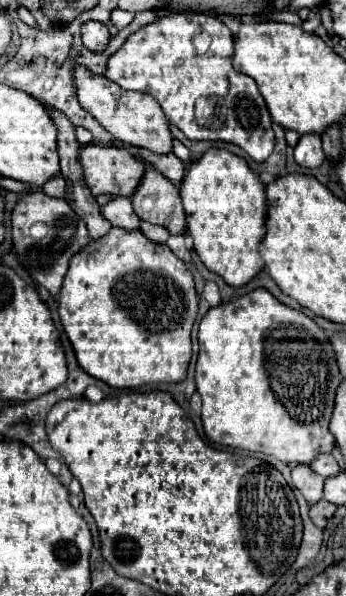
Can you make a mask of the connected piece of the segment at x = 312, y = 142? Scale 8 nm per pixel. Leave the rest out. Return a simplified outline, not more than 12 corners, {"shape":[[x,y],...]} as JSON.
{"shape":[[305,133],[295,145],[295,161],[315,169],[325,153],[317,133]]}

